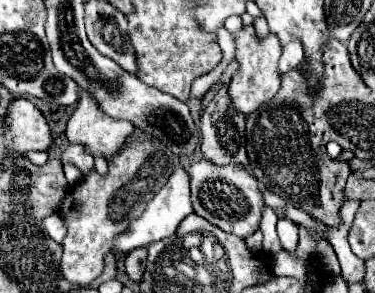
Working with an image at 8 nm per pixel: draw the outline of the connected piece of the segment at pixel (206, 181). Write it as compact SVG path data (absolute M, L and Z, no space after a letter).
M201 159L193 163L187 169L187 173L191 177L191 201L197 215L217 225L225 233L233 233L243 239L247 239L259 229L263 197L261 191L257 189L255 177L247 169L241 169L239 165L229 165L229 167L209 165L209 161Z

